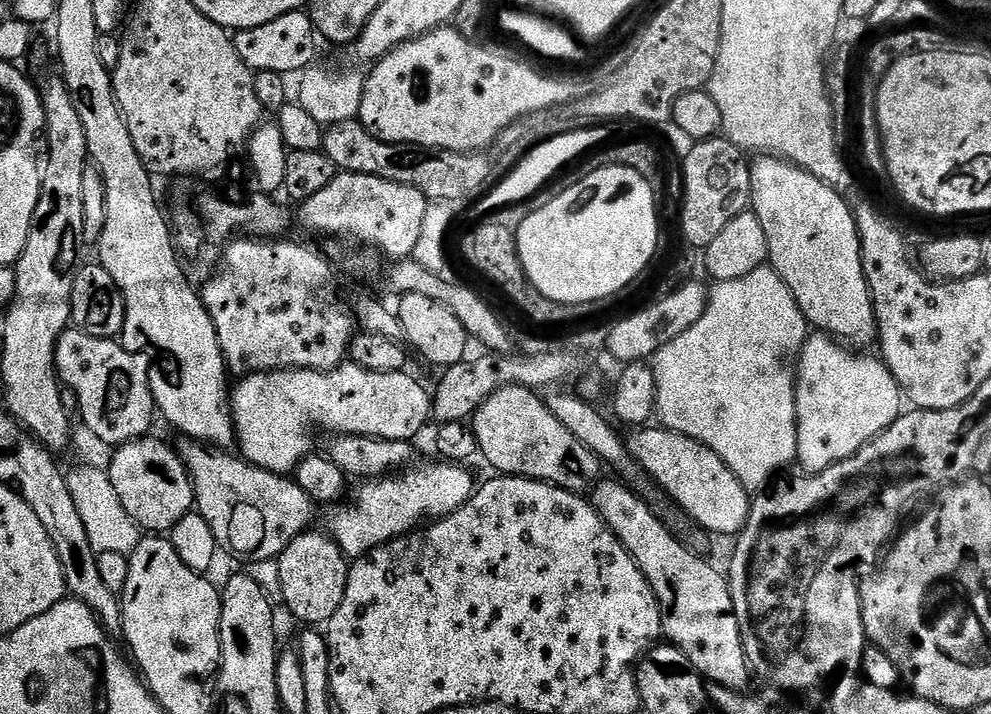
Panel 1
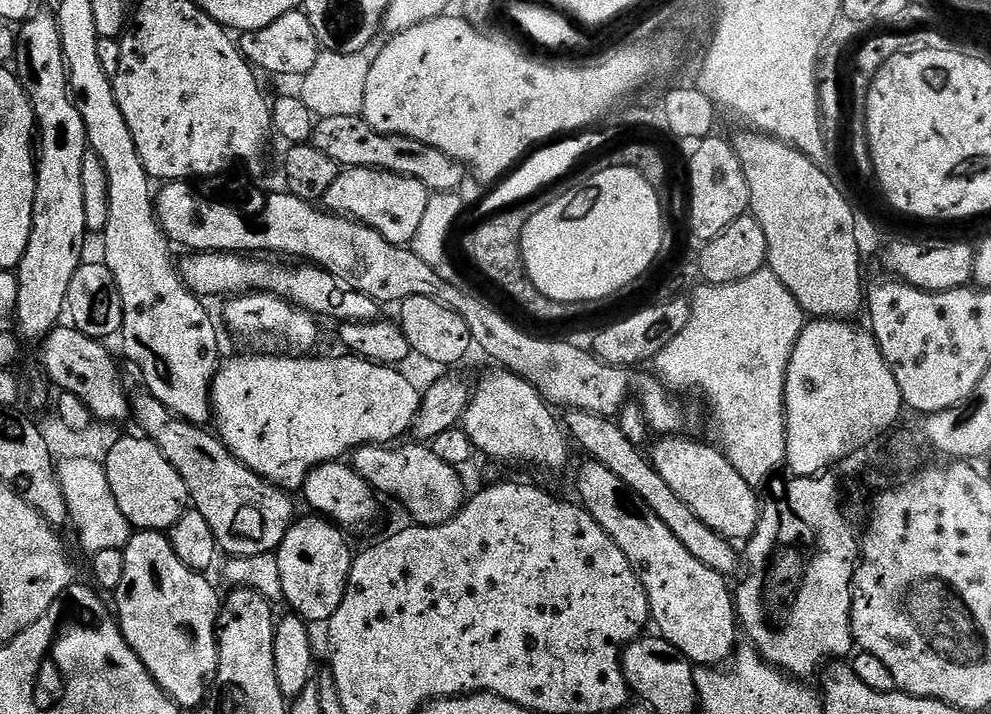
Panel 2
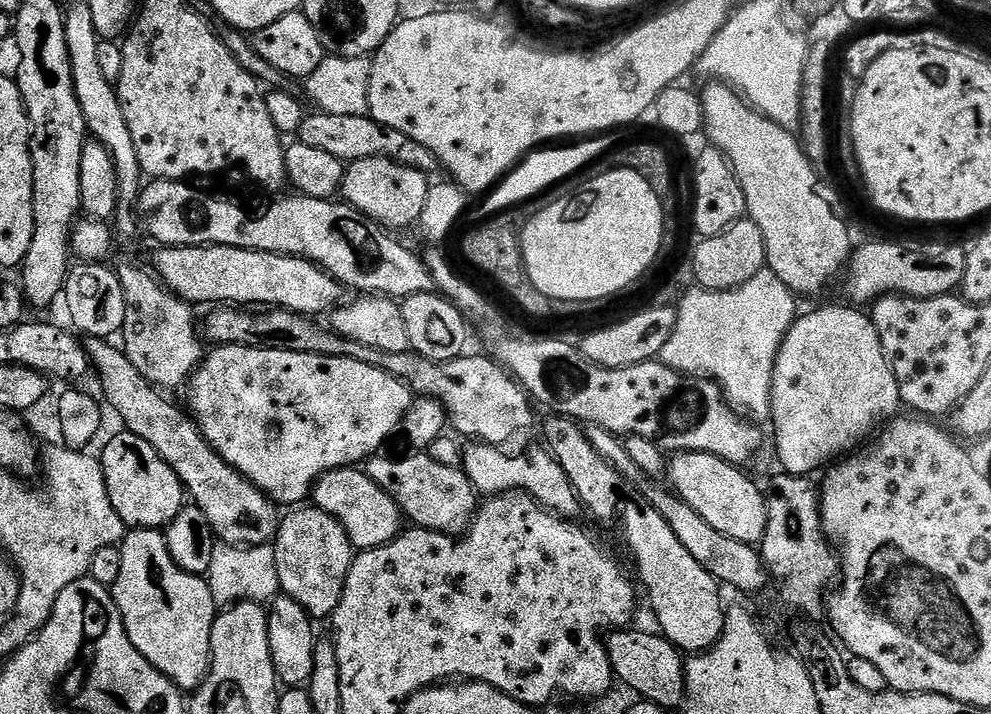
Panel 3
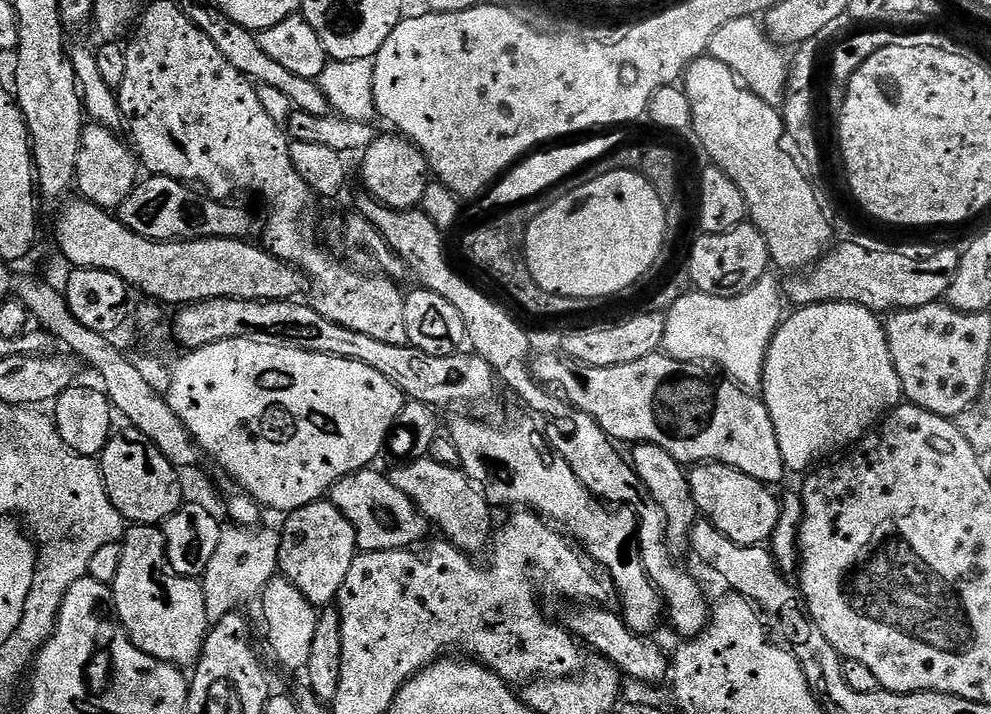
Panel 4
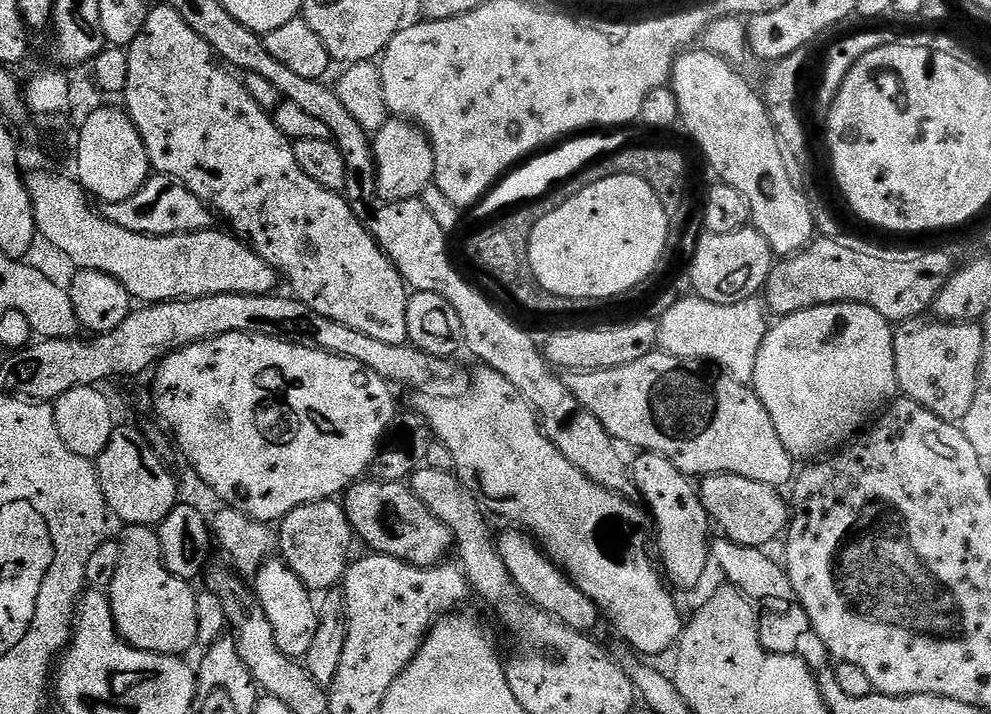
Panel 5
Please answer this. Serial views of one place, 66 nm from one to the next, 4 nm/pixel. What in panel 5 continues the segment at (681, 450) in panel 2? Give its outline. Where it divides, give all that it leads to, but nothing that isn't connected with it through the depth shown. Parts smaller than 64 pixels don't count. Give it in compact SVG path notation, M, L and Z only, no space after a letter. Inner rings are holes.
M718 473L717 476L706 476L699 481L698 491L704 509L708 511L711 523L721 528L727 539L747 548L767 549L771 540L781 539L788 527L790 504L784 500L781 489L771 488L762 482L750 482L734 474Z

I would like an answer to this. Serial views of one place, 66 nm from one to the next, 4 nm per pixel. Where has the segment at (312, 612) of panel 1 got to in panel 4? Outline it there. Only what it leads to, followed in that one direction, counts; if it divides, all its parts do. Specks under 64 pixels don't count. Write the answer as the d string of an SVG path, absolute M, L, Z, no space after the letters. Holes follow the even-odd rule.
M327 499L315 500L310 506L287 513L280 533L279 575L297 588L314 606L328 606L339 597L350 562L358 555L354 526L346 522L346 514Z

